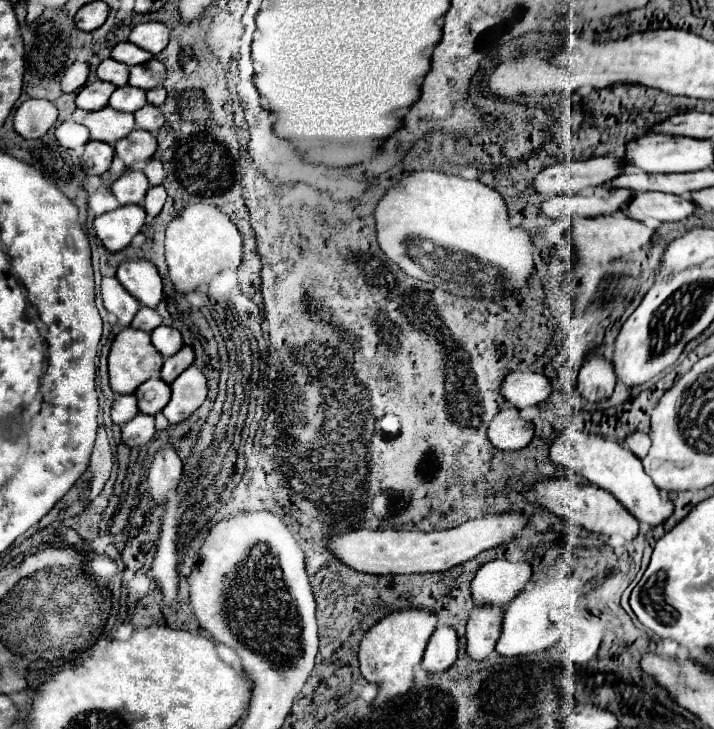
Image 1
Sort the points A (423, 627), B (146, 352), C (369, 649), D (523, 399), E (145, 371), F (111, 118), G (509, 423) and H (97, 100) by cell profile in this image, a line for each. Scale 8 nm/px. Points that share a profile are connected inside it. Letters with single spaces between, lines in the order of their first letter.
A C
B E
D
F
G
H

